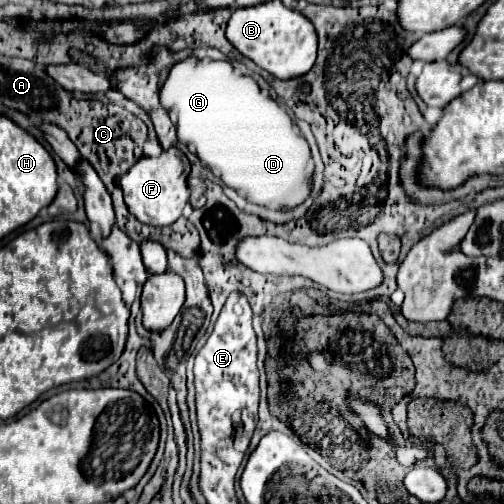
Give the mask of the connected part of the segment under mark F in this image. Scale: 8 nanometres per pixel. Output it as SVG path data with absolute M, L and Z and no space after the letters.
M168 148L160 156L140 158L120 180L124 200L128 210L142 222L150 226L168 226L176 222L182 214L182 208L186 206L190 192L188 192L188 174L190 174L190 162L178 148Z

